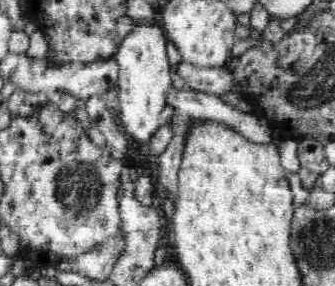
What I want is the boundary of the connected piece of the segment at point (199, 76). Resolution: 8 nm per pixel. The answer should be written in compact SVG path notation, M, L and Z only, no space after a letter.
M181 62L176 67L176 73L185 81L189 92L206 92L212 95L222 95L232 89L234 76L226 67L198 67L192 63Z

